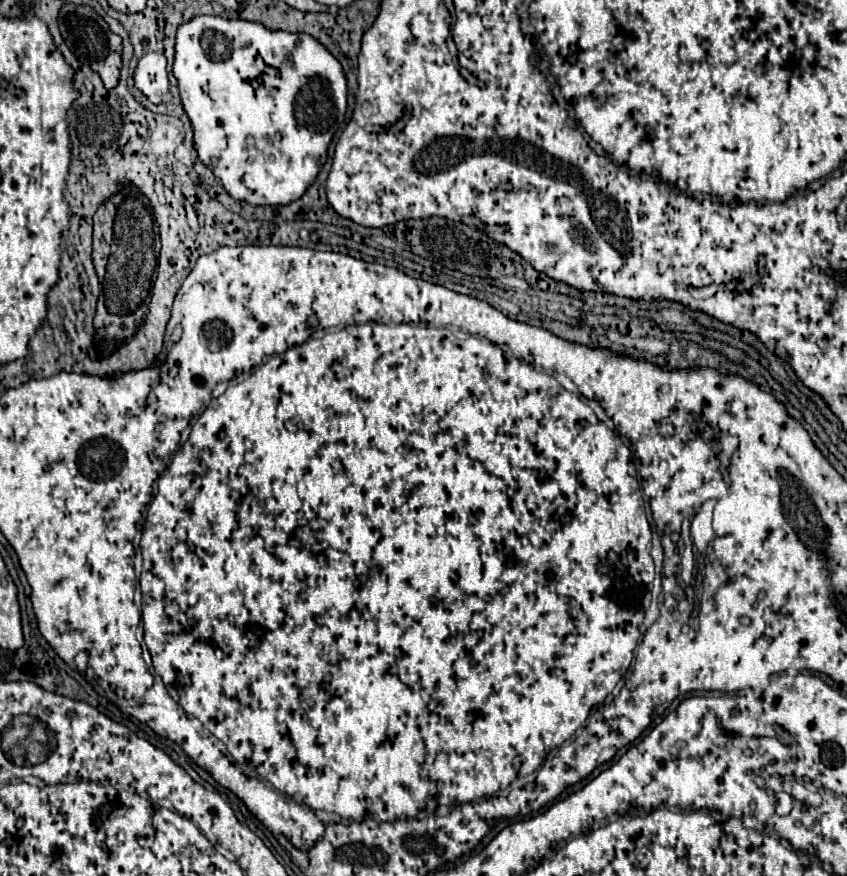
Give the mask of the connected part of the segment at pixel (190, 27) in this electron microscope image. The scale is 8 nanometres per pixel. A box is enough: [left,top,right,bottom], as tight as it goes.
[174,15,348,205]

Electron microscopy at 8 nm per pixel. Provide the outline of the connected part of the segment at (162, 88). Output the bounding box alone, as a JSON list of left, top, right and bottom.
[134,53,170,103]

